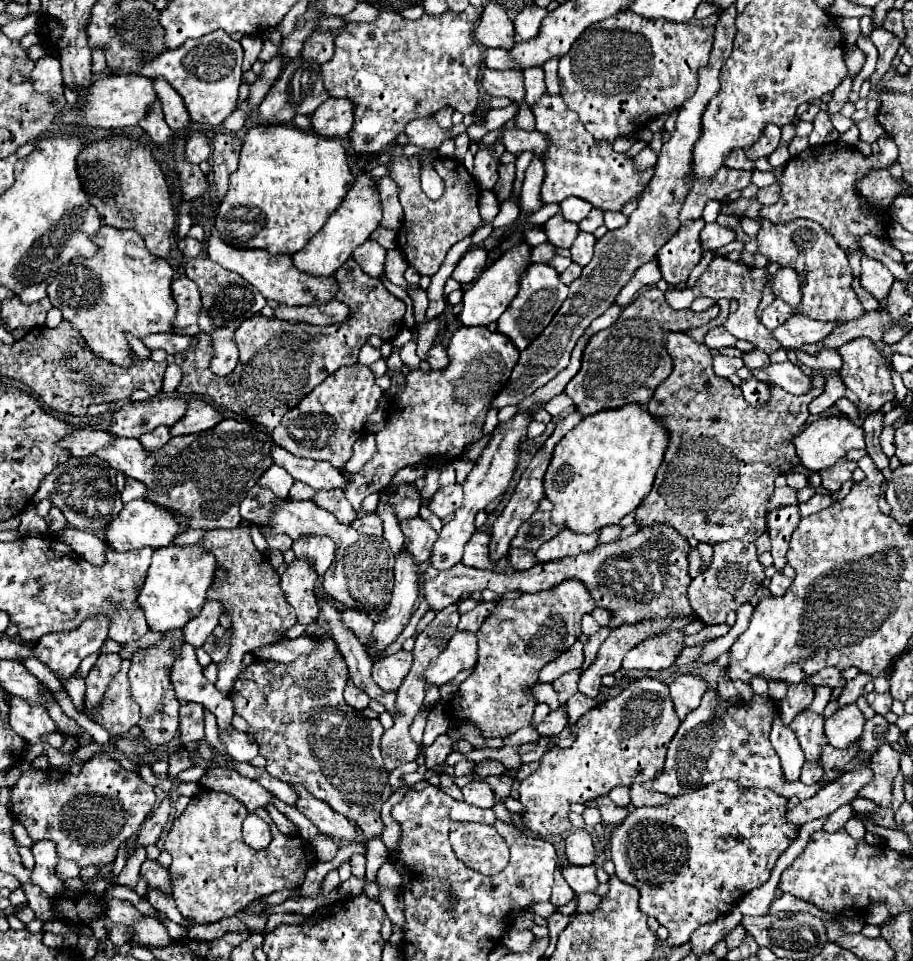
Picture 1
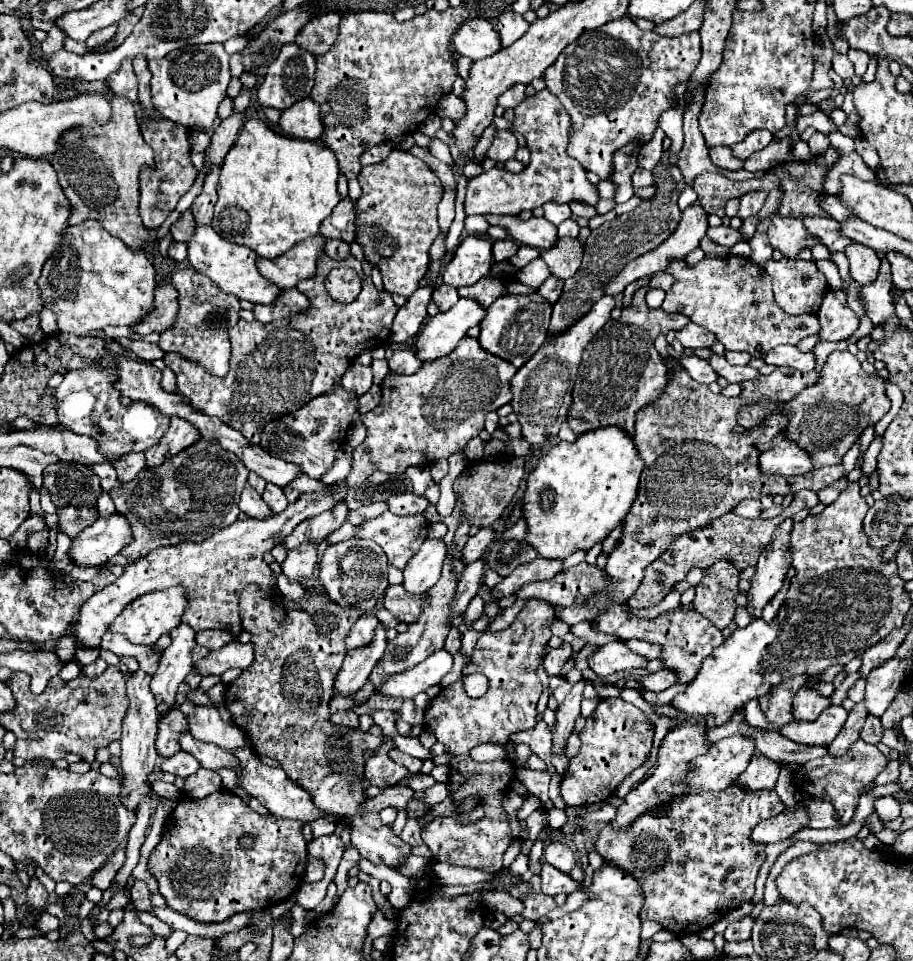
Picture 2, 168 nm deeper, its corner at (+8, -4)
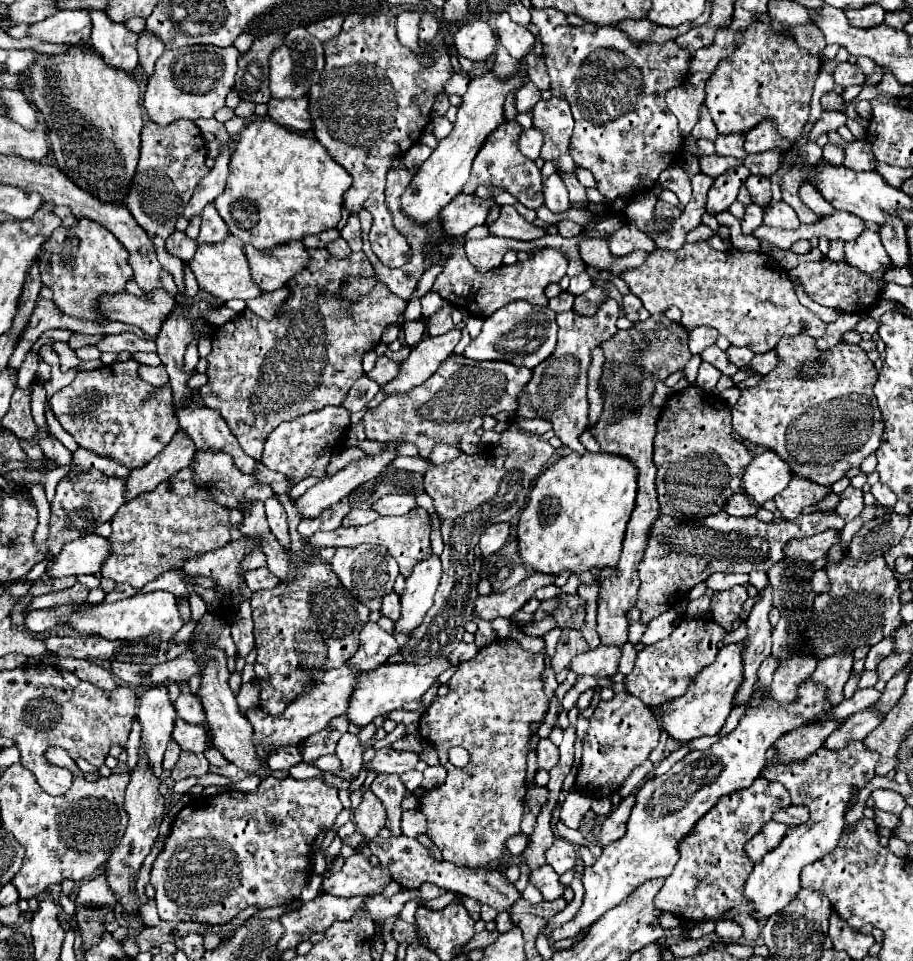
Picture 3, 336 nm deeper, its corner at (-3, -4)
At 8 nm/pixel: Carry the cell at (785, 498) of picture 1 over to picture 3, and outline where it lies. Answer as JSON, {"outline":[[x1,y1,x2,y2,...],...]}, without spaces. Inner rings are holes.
{"outline":[[735,494,733,498,731,498,731,502,727,502,727,514,731,514,731,516,755,516,757,512,759,512,759,504,751,498,751,496,747,496,747,494]]}

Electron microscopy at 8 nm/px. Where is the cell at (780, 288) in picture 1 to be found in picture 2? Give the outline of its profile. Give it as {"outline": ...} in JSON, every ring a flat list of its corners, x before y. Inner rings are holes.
{"outline":[[742,256,702,258,694,266,688,266,686,260,672,260,668,262,666,272,674,276,674,284,666,290,662,308,670,314,686,314,694,324,716,334,718,342,722,342,726,350,762,356,780,344,796,344,802,338,820,332,816,316,790,316,776,306,772,278,768,278,768,272]]}

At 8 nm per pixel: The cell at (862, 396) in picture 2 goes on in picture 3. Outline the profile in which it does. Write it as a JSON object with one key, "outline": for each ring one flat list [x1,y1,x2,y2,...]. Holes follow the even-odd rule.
{"outline":[[797,334,781,338,775,350,783,358,783,366,763,376,757,386,741,390,739,402,733,406,733,430,749,442,777,450,777,454,789,462,793,476,831,486,851,468,861,466,861,462,879,448,885,422,873,394,877,370,859,346,841,342,823,354,827,366,823,366,819,378,799,380,803,358,817,354,815,340]]}

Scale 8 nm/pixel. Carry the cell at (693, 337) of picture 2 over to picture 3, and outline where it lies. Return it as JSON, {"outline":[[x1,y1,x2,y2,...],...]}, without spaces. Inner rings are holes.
{"outline":[[699,326,699,328,691,330,689,332,689,350,691,350,691,354,701,354,703,348,715,344,717,336,719,334,709,326]]}

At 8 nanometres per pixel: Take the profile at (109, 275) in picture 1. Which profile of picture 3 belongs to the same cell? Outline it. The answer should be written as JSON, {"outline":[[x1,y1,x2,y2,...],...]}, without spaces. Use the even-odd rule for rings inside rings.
{"outline":[[79,220,79,224,71,230,57,228,55,234,51,234,51,242,47,242,43,260,51,262,51,270,45,272,45,268,41,268,41,282,53,290,53,302,57,304,57,308,61,308,67,316,81,318,81,320,95,322,95,324,109,322,109,318,99,308,101,296,125,292,125,284,133,280,133,270,129,266,129,254,125,246,105,226,99,226,97,222,91,222,91,220]]}

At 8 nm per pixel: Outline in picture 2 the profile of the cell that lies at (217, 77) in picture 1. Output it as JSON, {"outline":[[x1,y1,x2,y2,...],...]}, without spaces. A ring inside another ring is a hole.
{"outline":[[200,44,200,46,184,46,166,54,166,58,148,62,152,72,152,104,160,112,162,118,178,122,186,128,198,124,210,128,218,104,226,98,226,88,230,82,230,68,228,68,228,52,222,44]]}

